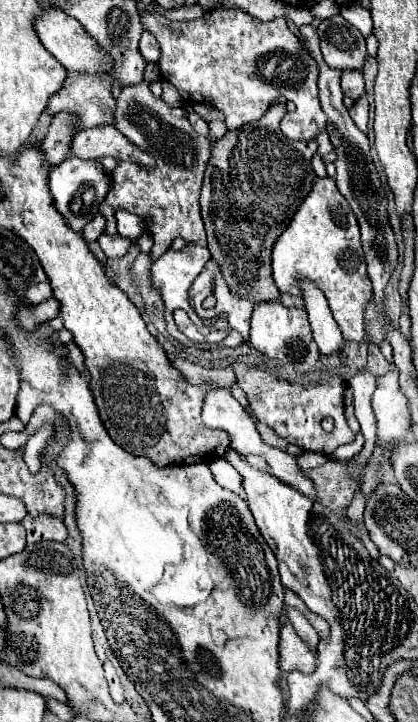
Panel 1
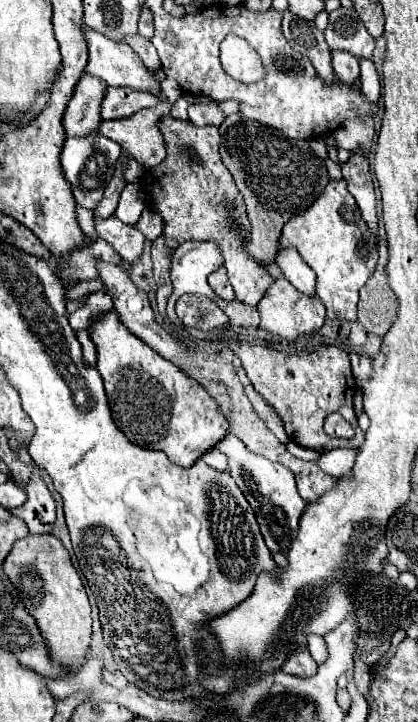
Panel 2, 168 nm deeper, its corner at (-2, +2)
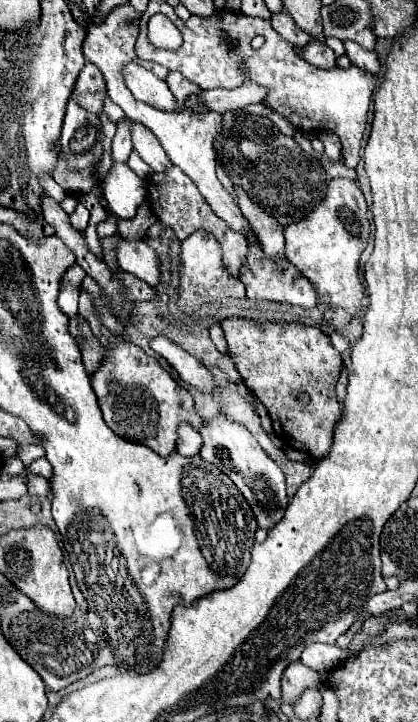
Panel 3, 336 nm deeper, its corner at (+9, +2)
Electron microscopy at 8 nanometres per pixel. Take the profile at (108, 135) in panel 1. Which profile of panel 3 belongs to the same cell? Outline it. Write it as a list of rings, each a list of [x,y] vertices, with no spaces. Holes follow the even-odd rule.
[[[130,122],[128,124],[130,128],[130,134],[132,134],[132,144],[134,144],[134,150],[138,152],[138,156],[154,170],[154,172],[166,172],[172,162],[168,160],[168,156],[164,154],[158,138],[144,126],[136,124],[136,122]]]

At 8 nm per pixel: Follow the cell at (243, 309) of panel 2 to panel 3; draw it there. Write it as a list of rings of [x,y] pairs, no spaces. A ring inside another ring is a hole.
[[[198,230],[192,236],[188,236],[182,242],[182,250],[180,250],[180,286],[178,286],[178,300],[192,304],[198,308],[202,308],[204,304],[222,304],[226,300],[244,300],[244,284],[232,276],[226,274],[224,264],[222,264],[222,252],[220,246],[216,242],[216,238],[212,238],[210,232]]]

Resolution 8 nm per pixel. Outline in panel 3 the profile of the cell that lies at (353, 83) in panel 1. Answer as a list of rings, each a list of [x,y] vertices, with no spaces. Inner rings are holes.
[[[312,40],[308,46],[302,48],[302,58],[316,68],[326,68],[326,70],[336,68],[336,54],[318,40]]]

